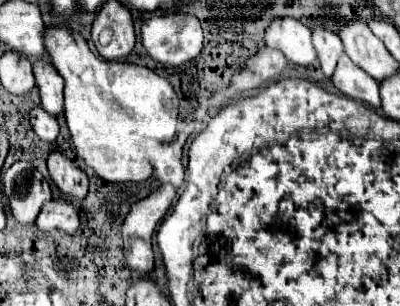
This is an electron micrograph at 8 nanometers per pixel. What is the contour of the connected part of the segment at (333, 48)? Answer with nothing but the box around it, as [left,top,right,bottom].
[312,27,344,77]

